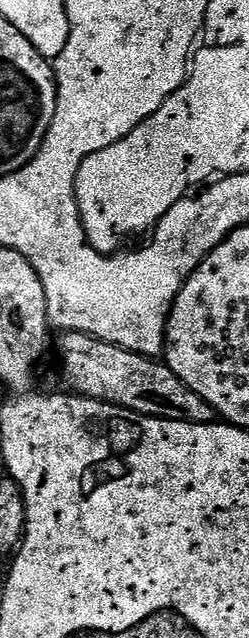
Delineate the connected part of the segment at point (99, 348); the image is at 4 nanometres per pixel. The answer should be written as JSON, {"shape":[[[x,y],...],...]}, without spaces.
{"shape":[[[66,330],[61,339],[61,371],[65,374],[65,383],[70,392],[84,395],[86,399],[103,399],[114,407],[122,407],[124,411],[133,411],[137,415],[150,415],[156,419],[170,419],[184,423],[215,423],[219,416],[216,409],[203,401],[195,389],[191,389],[170,369],[168,363],[157,357],[140,355],[128,351],[125,347],[117,347],[113,343],[104,343],[93,335],[83,331]]]}

